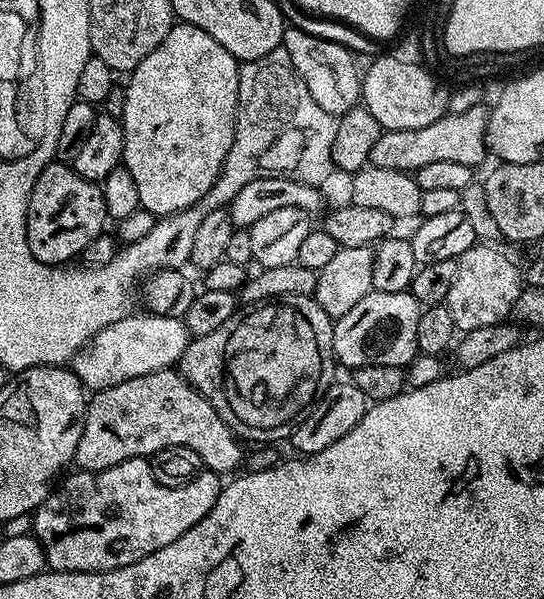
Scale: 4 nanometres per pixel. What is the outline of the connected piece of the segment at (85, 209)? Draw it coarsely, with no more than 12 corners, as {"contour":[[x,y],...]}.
{"contour":[[46,163],[31,190],[27,246],[54,266],[106,231],[100,187]]}

